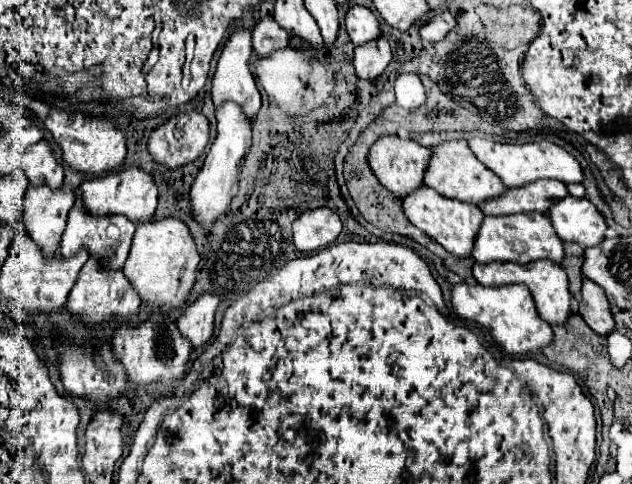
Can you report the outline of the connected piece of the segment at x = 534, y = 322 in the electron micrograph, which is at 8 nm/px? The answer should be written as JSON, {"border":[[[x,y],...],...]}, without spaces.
{"border":[[[455,285],[453,287],[453,311],[489,329],[491,337],[509,355],[527,355],[539,351],[553,341],[553,329],[539,317],[531,291],[525,285],[503,285],[503,287],[481,287],[481,285]]]}

